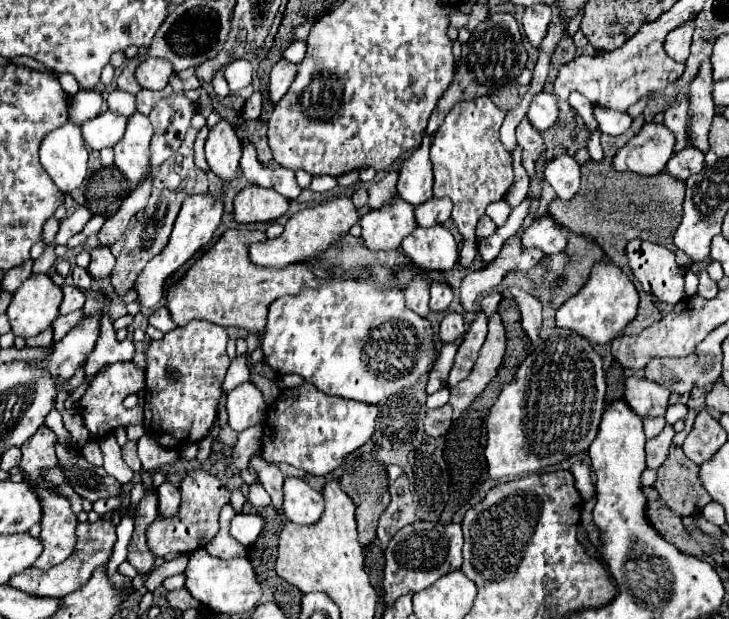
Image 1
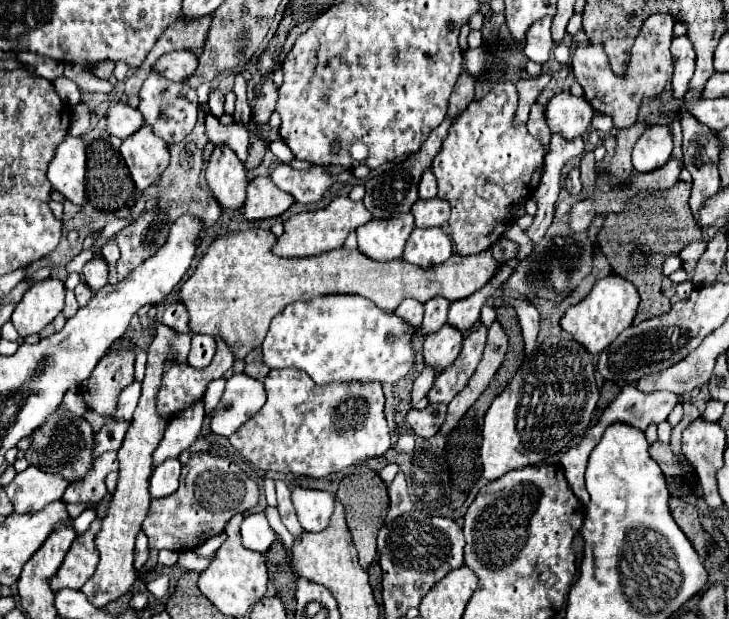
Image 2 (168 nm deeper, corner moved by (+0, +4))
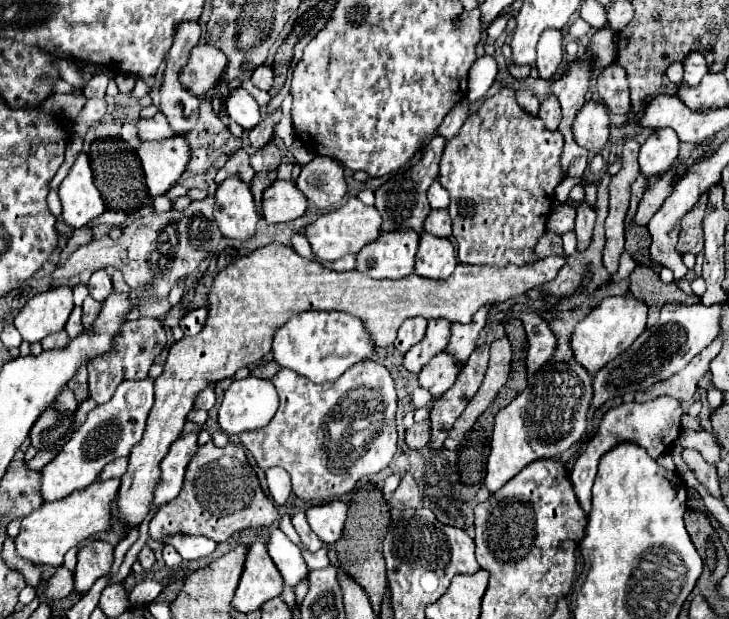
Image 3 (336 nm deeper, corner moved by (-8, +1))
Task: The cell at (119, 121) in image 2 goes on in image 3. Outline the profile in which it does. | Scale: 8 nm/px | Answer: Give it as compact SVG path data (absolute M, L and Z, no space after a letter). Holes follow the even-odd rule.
M161 112L155 114L149 120L139 118L135 124L139 126L139 138L141 138L141 142L145 142L145 140L165 140L165 138L177 136L175 130L171 130L167 118L163 118Z

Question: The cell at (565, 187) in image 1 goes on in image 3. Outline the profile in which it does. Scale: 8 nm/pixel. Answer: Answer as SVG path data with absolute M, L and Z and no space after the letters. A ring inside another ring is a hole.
M581 202L581 204L577 206L577 218L575 218L577 250L585 250L585 248L591 244L593 226L595 226L595 210L591 210L585 202Z

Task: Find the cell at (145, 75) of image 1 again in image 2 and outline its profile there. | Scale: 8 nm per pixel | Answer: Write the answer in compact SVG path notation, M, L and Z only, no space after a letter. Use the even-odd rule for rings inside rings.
M171 51L167 55L161 55L153 67L153 71L159 71L159 75L171 81L185 81L193 75L195 69L197 55L193 51Z

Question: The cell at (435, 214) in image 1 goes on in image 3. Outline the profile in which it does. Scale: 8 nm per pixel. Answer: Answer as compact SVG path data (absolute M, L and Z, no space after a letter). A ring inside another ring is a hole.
M431 210L425 220L425 232L441 238L451 238L451 218L447 210Z

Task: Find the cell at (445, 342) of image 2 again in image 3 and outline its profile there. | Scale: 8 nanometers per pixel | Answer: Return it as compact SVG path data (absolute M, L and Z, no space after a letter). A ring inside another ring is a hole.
M441 352L419 372L417 380L419 380L419 386L429 390L433 398L439 398L455 384L457 374L459 374L459 366L455 364L453 356L447 352Z

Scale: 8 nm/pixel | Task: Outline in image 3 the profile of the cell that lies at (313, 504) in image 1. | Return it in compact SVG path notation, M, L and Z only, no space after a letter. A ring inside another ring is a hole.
M333 500L329 504L313 506L307 510L307 520L311 530L325 544L335 544L341 538L345 518L347 518L347 504L341 500Z

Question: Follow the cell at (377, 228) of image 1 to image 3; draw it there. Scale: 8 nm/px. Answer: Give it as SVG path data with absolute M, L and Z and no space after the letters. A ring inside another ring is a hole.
M413 230L383 232L355 256L355 270L373 280L399 280L413 274L419 234Z

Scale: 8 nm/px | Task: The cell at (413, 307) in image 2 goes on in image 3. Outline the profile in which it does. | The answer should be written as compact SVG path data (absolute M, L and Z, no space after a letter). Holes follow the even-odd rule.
M409 318L409 320L405 320L405 324L399 328L399 336L395 340L395 348L401 354L405 354L411 346L415 346L417 342L423 340L425 328L427 328L427 320L425 318Z

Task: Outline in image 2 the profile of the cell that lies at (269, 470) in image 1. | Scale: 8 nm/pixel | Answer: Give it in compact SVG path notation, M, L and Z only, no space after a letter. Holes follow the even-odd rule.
M277 479L275 487L277 487L277 509L279 509L283 525L289 529L291 535L301 535L303 527L297 521L297 515L295 515L293 503L291 503L291 491L289 491L287 483L283 479Z

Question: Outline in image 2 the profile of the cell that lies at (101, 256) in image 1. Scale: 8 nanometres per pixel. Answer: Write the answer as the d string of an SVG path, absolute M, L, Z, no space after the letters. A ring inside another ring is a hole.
M95 257L91 261L85 263L83 271L81 271L85 283L91 287L91 291L99 291L101 287L107 285L107 277L109 277L109 265L105 263L105 259Z

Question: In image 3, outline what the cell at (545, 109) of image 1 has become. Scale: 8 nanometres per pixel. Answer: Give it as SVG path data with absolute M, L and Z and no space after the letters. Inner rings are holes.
M587 102L573 124L575 142L599 154L609 142L609 112L601 102Z

